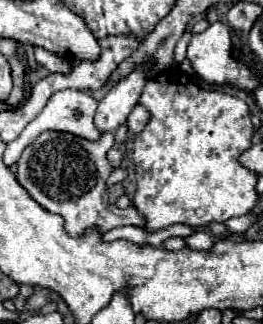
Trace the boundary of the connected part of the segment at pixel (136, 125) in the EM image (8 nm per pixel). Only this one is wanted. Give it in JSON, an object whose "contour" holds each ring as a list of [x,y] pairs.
{"contour":[[[135,105],[133,111],[131,111],[129,117],[127,117],[127,125],[129,125],[129,129],[131,129],[133,133],[141,133],[141,131],[145,129],[145,125],[149,123],[149,117],[151,117],[151,113],[147,111],[147,107]]]}

